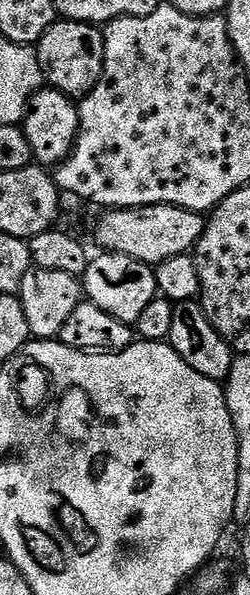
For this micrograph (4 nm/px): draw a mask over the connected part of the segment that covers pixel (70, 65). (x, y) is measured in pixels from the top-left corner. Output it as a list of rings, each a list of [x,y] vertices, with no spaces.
[[[58,20],[53,23],[51,28],[47,28],[47,32],[37,41],[35,49],[42,79],[44,79],[52,89],[63,92],[71,99],[80,100],[86,98],[95,88],[95,84],[99,84],[99,80],[103,76],[105,35],[94,23]]]

